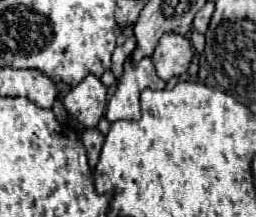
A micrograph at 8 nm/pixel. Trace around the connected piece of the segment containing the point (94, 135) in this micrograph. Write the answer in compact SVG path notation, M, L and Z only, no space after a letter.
M97 128L83 132L83 144L85 144L85 150L89 154L89 166L91 166L93 172L95 172L95 166L99 162L99 154L101 154L103 142L105 142L105 138L103 138L103 134Z

